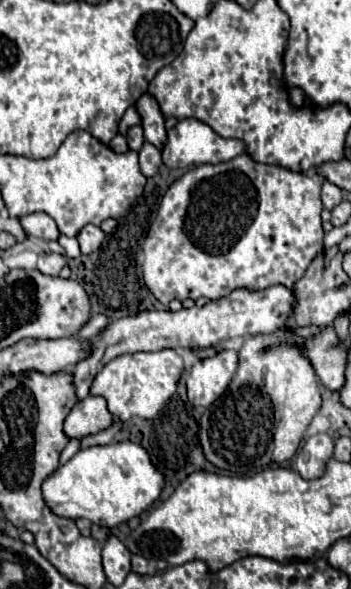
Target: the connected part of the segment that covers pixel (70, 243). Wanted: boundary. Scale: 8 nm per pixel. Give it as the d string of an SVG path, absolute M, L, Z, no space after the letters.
M61 235L61 237L59 237L59 245L65 249L67 257L79 257L79 255L81 255L77 239L71 239L71 237L65 237L65 235Z

